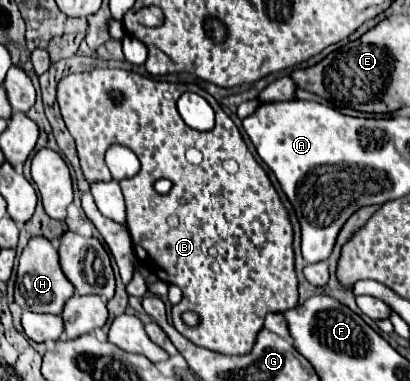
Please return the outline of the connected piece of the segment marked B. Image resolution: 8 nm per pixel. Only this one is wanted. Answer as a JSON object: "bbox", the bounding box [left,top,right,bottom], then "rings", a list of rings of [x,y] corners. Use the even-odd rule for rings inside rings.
{"bbox":[57,69,299,355],"rings":[[[93,69],[85,73],[71,73],[57,83],[57,103],[61,109],[61,117],[71,137],[75,139],[81,169],[89,183],[111,181],[111,173],[105,165],[105,149],[109,149],[111,145],[129,147],[141,161],[141,171],[135,177],[119,183],[127,203],[127,229],[133,239],[139,263],[149,273],[155,273],[157,279],[177,285],[183,291],[183,299],[173,305],[173,327],[199,347],[229,355],[249,353],[257,331],[263,327],[265,315],[283,313],[295,307],[299,294],[294,269],[293,229],[289,223],[289,215],[267,173],[249,153],[237,125],[223,113],[219,103],[197,85],[157,81],[153,77],[143,77],[125,69]],[[115,91],[123,95],[121,101],[113,99]],[[185,91],[201,95],[213,107],[215,127],[211,131],[195,131],[187,127],[179,117],[175,103]],[[191,147],[203,153],[203,161],[199,165],[189,163],[185,157],[187,149]],[[227,159],[237,161],[237,173],[229,173],[223,169],[223,161]],[[161,177],[173,181],[173,187],[167,195],[161,195],[153,189],[153,183]],[[185,311],[193,311],[199,315],[199,323],[195,327],[183,323],[181,315]]]}

